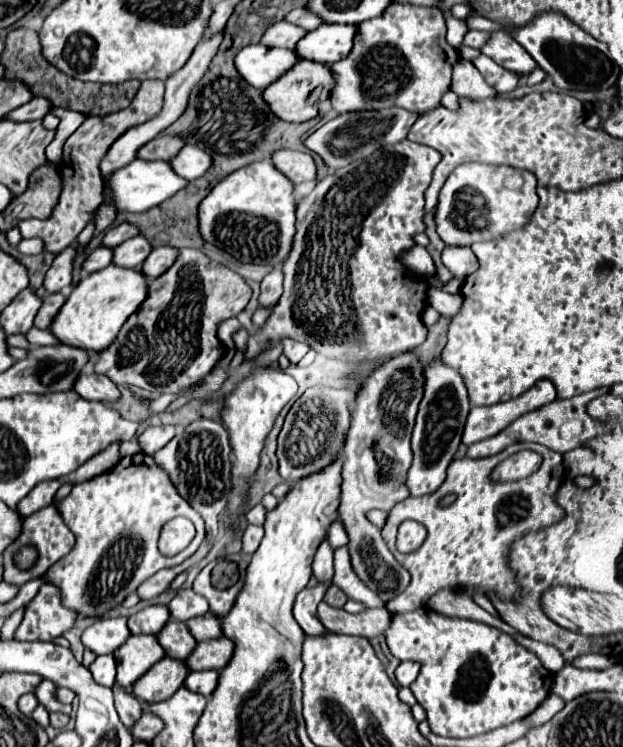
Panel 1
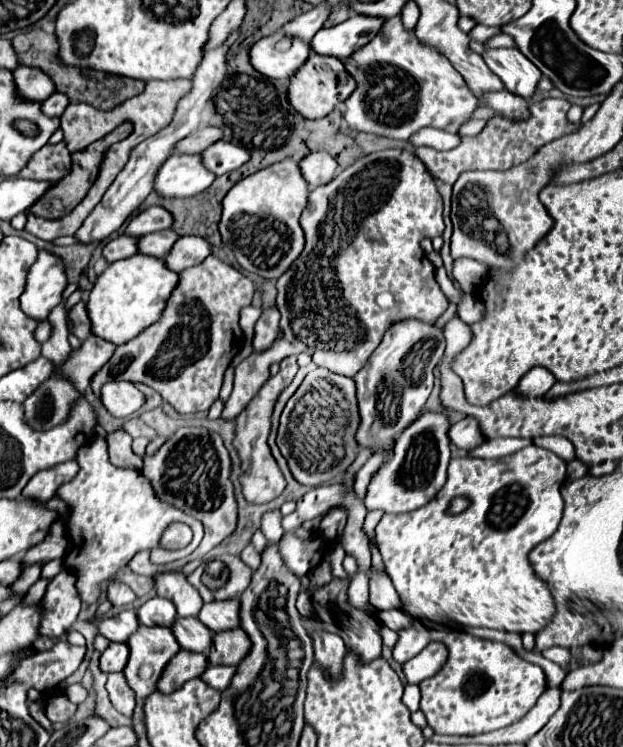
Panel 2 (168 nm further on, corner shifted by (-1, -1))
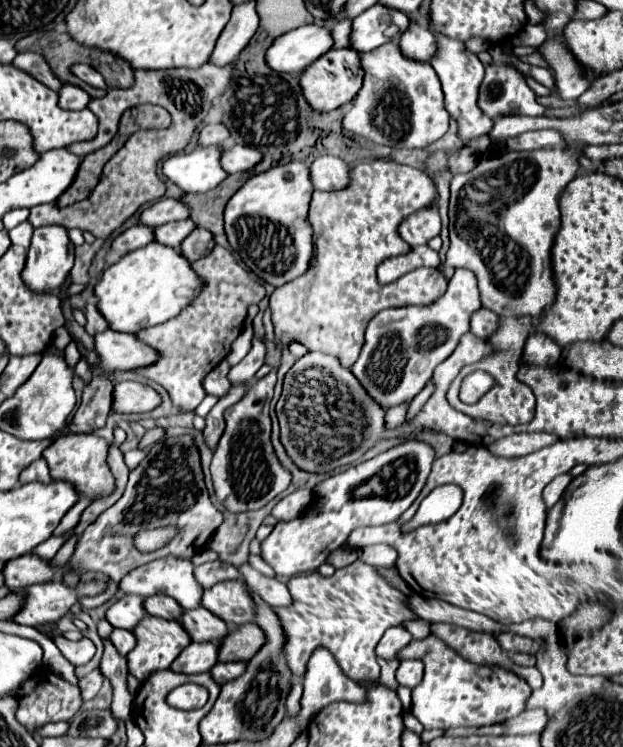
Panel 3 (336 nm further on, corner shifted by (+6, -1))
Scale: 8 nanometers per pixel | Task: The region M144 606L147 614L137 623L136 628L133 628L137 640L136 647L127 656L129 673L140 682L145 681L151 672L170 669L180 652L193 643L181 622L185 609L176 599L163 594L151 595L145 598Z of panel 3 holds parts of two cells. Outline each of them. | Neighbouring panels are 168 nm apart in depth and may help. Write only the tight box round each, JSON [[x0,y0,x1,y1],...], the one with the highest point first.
[[144,594,185,621],[128,614,193,682]]

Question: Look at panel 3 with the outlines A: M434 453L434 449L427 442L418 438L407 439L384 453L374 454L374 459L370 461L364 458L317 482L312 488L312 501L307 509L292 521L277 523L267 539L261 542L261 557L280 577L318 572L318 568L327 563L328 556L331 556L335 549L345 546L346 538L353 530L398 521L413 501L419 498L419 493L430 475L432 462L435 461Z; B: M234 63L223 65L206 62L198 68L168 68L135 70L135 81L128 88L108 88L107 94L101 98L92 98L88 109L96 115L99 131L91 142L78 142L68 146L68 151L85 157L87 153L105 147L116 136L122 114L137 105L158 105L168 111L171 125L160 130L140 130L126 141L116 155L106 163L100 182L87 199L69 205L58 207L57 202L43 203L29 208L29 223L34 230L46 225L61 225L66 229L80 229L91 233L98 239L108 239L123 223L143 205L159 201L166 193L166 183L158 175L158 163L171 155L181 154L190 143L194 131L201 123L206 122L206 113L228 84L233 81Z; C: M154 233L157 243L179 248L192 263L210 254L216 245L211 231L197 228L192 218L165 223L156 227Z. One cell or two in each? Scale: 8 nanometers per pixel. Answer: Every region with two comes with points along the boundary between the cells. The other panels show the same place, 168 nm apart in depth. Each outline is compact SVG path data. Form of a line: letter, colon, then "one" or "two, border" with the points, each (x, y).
A: one
B: one
C: two, border (197, 228), (181, 243), (179, 248)

